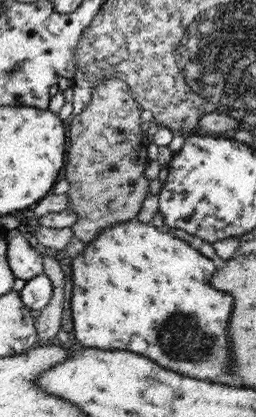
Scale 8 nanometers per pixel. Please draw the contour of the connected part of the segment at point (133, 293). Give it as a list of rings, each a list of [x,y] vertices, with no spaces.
[[[133,219],[104,227],[81,253],[71,258],[69,307],[73,335],[84,347],[128,351],[183,376],[231,383],[227,373],[229,347],[225,337],[231,297],[209,287],[209,278],[215,270],[213,263],[187,242],[169,232],[159,231],[153,225]]]

